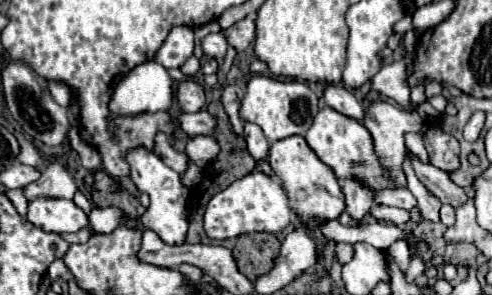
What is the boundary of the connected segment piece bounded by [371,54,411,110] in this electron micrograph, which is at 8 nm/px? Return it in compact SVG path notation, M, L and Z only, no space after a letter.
M411 54L385 64L373 76L371 90L375 90L381 96L389 96L389 98L397 100L405 110L409 110L409 92L411 92L411 88L405 82L407 74L409 74L409 66L411 66Z

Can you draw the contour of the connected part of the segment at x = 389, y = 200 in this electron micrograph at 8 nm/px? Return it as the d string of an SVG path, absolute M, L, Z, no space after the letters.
M398 188L393 190L383 190L377 194L379 202L383 202L385 206L395 206L395 208L417 208L417 201L413 194L407 188Z

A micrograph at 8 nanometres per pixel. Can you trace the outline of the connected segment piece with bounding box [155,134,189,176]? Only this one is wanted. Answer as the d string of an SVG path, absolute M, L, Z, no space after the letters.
M159 134L155 138L155 154L169 166L173 168L177 174L185 174L185 168L189 166L189 156L187 154L179 154L177 150L173 150L167 142L167 138L163 134Z

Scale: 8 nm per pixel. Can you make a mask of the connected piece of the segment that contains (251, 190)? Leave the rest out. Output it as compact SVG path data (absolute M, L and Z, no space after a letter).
M261 172L247 174L235 180L229 188L215 194L205 210L205 232L209 238L225 240L247 232L281 232L291 224L293 210L289 208L289 198L281 188L281 182L265 176Z

